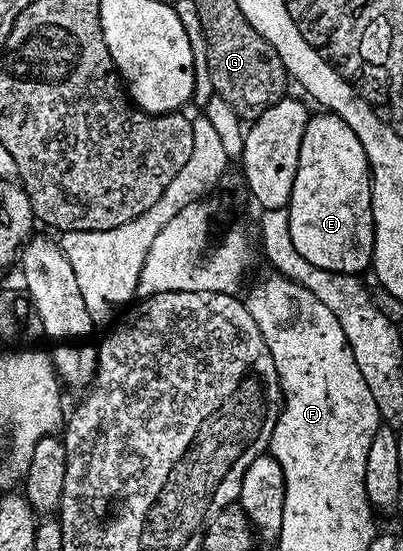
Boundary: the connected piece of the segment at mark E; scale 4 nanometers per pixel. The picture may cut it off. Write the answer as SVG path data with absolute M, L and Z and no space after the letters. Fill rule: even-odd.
M324 110L319 113L309 115L308 125L302 134L302 146L298 154L298 174L294 178L294 190L288 199L289 212L289 232L290 239L294 242L294 247L306 258L307 262L312 262L314 266L321 267L322 270L341 272L342 274L357 275L367 273L372 263L372 251L374 250L374 218L372 217L372 177L368 167L368 159L366 158L366 150L362 150L362 142L358 142L358 134L354 134L354 130L350 130L350 126L346 126L346 122L342 122L340 116L333 116L331 112Z

